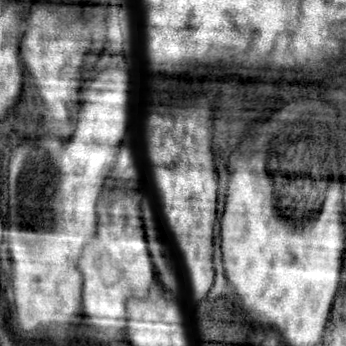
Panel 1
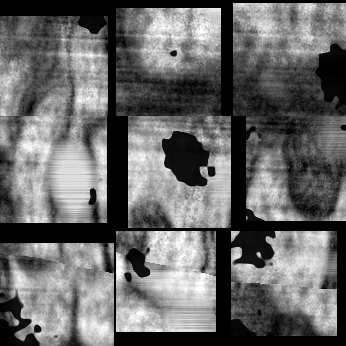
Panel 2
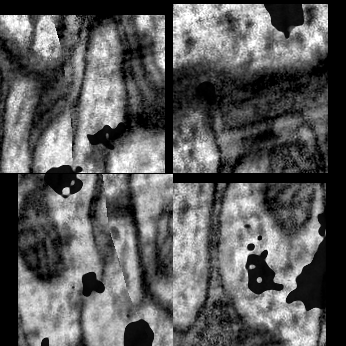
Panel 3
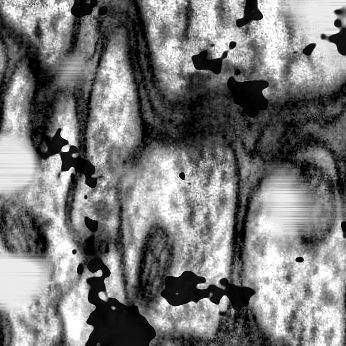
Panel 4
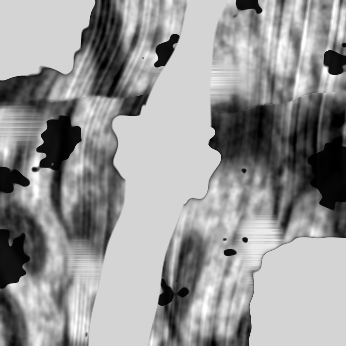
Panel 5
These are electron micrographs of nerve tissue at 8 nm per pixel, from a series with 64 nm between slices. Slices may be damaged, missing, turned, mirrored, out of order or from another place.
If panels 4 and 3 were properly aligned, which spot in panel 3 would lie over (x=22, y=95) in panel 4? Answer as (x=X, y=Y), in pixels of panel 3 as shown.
(x=17, y=123)

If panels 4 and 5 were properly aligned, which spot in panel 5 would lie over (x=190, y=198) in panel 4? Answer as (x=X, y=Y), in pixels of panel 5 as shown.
(x=228, y=203)

